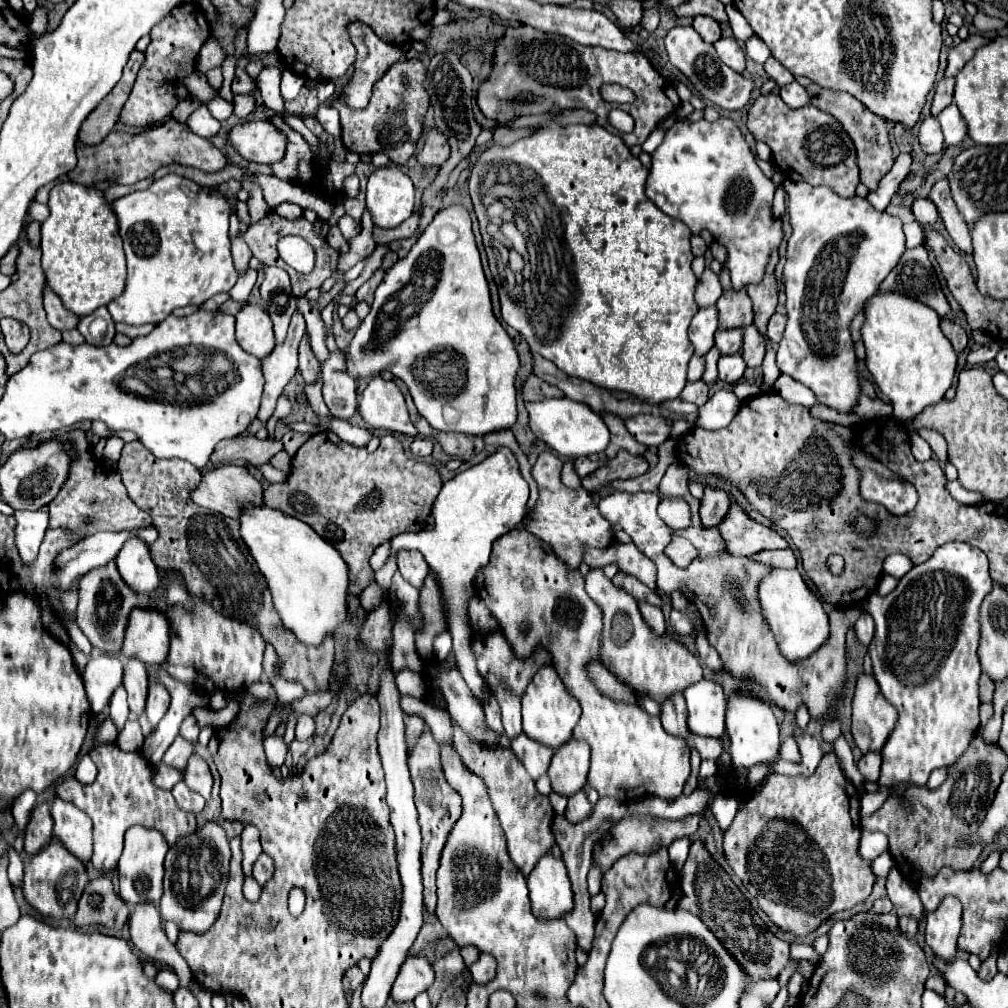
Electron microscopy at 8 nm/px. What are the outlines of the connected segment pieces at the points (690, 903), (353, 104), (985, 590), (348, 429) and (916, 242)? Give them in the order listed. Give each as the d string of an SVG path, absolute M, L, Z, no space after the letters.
M704 840L692 842L688 860L684 862L684 868L680 872L680 886L682 886L680 908L690 910L692 914L704 920L704 924L718 936L718 940L722 940L726 950L742 964L742 968L748 972L752 982L764 978L776 978L778 972L792 962L790 946L778 940L768 930L768 926L750 906L746 896L732 882L728 872L706 850Z
M350 22L348 24L348 34L350 34L350 40L352 44L356 46L358 50L358 56L356 56L356 62L354 62L354 72L350 76L350 80L342 86L342 94L340 94L340 102L348 108L366 108L368 102L370 102L370 96L372 96L372 84L400 58L400 50L398 46L392 46L392 44L386 44L382 42L374 30L370 26L366 26L364 22Z
M948 542L936 548L928 562L914 566L898 580L898 586L888 596L870 594L864 602L864 610L872 614L876 622L874 638L868 646L868 654L874 666L874 678L890 704L898 708L898 724L882 748L882 790L876 794L864 794L860 798L860 814L872 814L886 800L888 786L908 780L912 786L924 786L934 768L952 766L960 754L968 748L976 736L978 718L978 642L980 642L980 606L992 592L992 578L988 572L988 558L976 546L966 542Z
M332 420L332 426L330 426L332 432L336 432L344 442L348 444L354 444L354 446L366 446L368 440L372 438L372 434L358 426L358 424L352 424L352 422L344 422L344 420Z
M915 220L911 223L904 224L903 231L906 238L906 248L912 249L924 243L924 234L922 226Z

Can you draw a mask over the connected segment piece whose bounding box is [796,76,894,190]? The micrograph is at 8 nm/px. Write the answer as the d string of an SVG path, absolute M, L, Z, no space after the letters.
M798 76L796 82L802 84L802 86L808 90L808 96L812 96L812 104L814 104L816 108L820 108L822 112L832 114L832 116L844 126L844 130L848 132L848 136L852 138L852 142L854 142L854 146L856 146L856 158L858 158L858 168L860 168L860 182L862 182L868 190L876 190L876 186L880 184L880 178L882 178L884 174L888 174L888 170L890 170L892 164L894 164L892 146L890 146L890 140L888 140L886 120L880 118L878 114L868 112L868 108L866 108L860 100L852 98L852 96L846 94L846 92L834 92L834 90L820 88L818 84L810 82L810 80L804 78L804 76Z

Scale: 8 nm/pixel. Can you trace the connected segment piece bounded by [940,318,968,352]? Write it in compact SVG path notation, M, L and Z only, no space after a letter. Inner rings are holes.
M943 318L940 320L940 328L942 332L946 334L946 338L952 342L952 346L954 346L956 352L962 352L962 350L966 348L966 344L968 344L968 334L966 334L966 330L964 330L960 324Z

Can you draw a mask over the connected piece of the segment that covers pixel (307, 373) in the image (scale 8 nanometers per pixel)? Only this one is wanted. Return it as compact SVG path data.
M306 334L300 342L300 366L298 366L300 374L304 376L306 382L314 382L318 378L318 372L320 372L320 364L312 352L312 346L310 346L310 336Z

